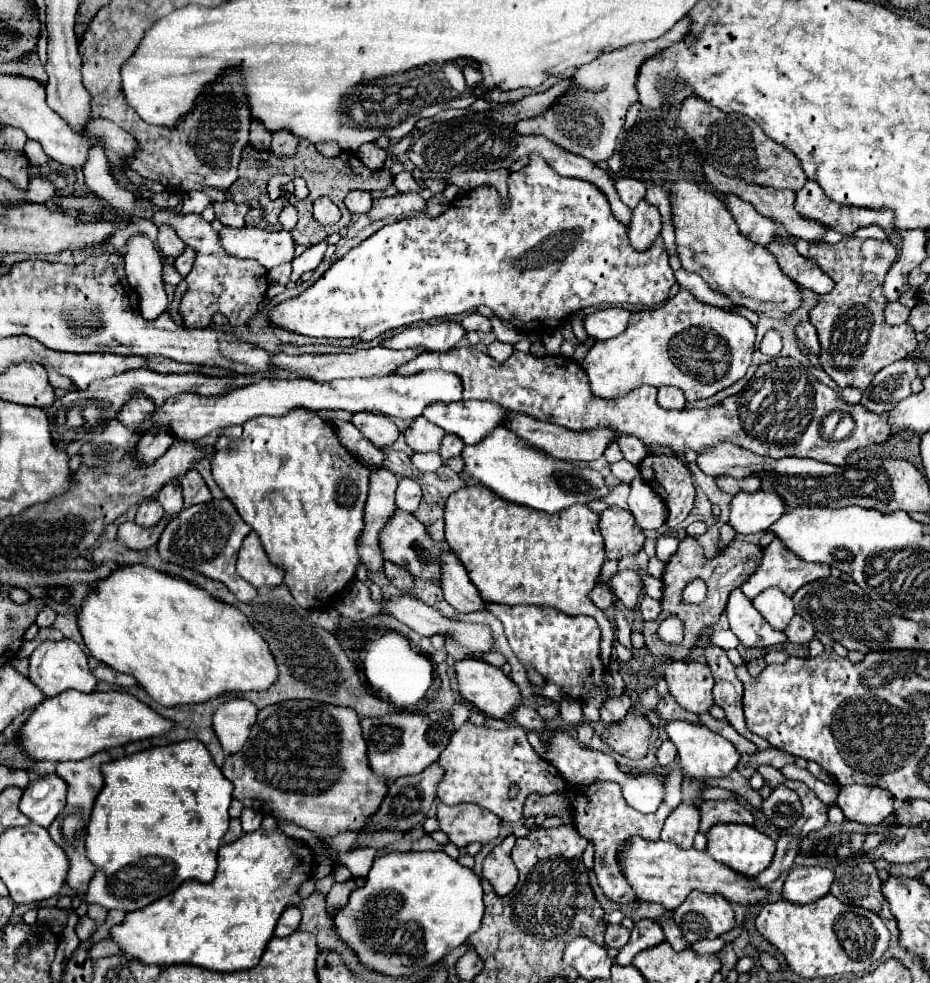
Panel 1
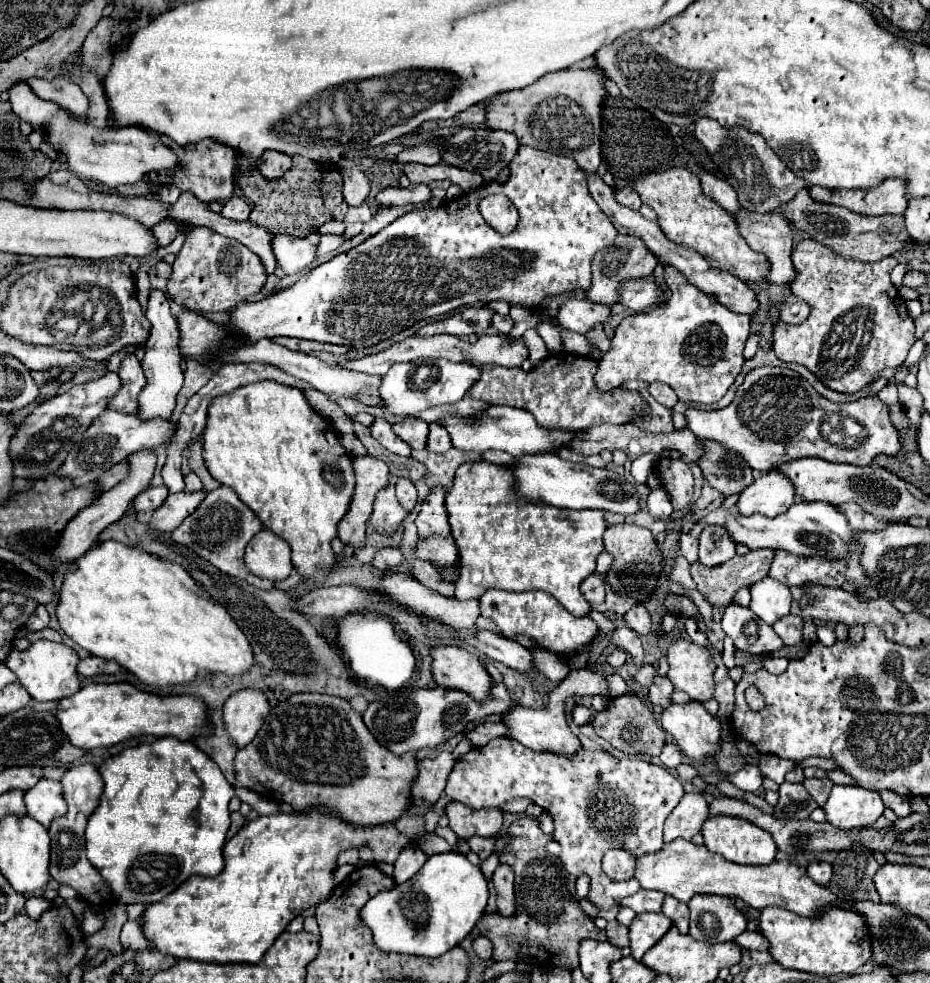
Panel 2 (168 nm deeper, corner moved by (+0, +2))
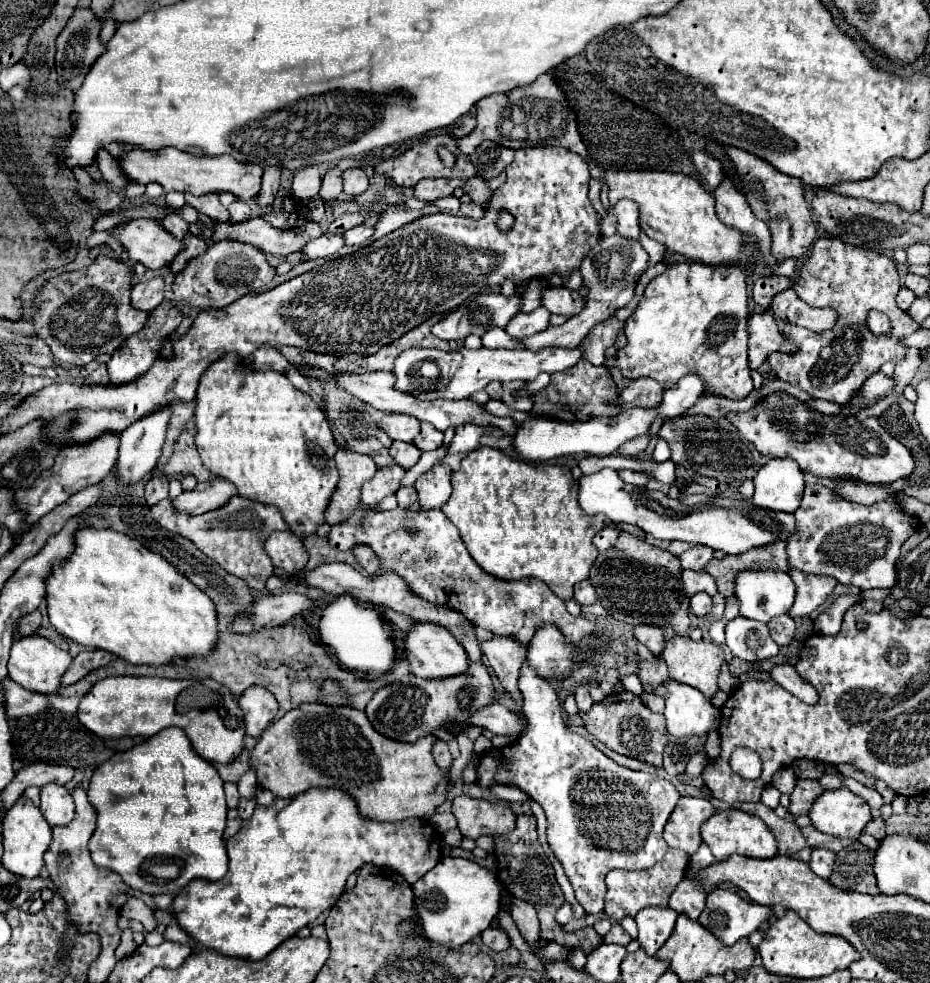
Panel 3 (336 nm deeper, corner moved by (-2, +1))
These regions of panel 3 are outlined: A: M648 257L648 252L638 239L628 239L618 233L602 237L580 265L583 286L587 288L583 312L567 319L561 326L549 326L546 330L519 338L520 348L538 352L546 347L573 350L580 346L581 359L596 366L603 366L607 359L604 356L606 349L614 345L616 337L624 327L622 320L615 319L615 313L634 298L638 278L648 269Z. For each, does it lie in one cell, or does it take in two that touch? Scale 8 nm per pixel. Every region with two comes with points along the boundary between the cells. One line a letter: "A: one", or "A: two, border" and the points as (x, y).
A: two, border (614, 317), (598, 323), (580, 341), (580, 345)

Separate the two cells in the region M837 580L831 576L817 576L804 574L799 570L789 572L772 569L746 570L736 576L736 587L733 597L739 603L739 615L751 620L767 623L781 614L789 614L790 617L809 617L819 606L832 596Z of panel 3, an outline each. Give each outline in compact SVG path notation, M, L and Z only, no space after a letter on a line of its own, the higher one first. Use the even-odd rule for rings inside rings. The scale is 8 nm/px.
M772 569L746 570L736 576L736 587L733 597L739 603L739 615L751 620L767 623L781 614L789 614L796 595L796 586L789 572Z
M789 569L790 577L796 586L795 601L789 610L789 616L809 617L819 606L832 596L837 580L831 576L804 574L799 570Z

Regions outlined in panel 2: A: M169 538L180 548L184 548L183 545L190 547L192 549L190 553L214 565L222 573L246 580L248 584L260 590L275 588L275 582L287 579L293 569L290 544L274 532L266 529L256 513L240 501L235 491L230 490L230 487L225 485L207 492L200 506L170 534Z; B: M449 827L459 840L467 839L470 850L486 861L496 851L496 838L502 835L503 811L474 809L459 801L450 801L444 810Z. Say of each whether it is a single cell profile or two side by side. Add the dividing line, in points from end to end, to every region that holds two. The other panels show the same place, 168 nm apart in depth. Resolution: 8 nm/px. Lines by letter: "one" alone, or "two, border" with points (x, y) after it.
A: two, border (265, 528), (262, 528), (245, 547), (244, 561), (245, 566), (254, 574), (275, 581)
B: two, border (495, 838), (475, 835), (468, 840)

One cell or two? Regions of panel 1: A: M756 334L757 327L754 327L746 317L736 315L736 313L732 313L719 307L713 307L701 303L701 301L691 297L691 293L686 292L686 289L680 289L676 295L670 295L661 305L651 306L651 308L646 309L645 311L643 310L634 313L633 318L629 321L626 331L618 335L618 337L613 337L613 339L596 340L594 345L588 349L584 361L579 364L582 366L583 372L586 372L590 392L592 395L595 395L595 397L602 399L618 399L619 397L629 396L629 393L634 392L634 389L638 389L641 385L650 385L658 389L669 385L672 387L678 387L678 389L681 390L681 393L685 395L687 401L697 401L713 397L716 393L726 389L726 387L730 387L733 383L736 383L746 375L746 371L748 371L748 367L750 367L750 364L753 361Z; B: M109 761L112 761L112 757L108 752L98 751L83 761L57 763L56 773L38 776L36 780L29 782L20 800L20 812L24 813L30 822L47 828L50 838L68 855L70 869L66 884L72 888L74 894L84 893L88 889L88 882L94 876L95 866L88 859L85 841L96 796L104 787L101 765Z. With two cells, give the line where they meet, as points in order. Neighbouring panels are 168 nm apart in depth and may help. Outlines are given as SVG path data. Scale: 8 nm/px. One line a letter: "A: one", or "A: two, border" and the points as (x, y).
A: one
B: two, border (56, 772), (67, 787), (66, 799), (65, 804), (48, 828)

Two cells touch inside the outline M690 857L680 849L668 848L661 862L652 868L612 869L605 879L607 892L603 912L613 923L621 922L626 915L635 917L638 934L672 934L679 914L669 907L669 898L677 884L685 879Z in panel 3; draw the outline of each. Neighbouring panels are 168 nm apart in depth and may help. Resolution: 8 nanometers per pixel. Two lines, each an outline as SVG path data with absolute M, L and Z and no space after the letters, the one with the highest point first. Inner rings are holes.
M668 848L658 864L645 870L612 869L606 875L607 887L603 912L613 923L621 922L626 915L636 917L642 909L649 906L669 907L669 898L682 879L690 862L689 854L680 849Z
M670 907L644 908L635 917L638 934L672 934L678 915Z

